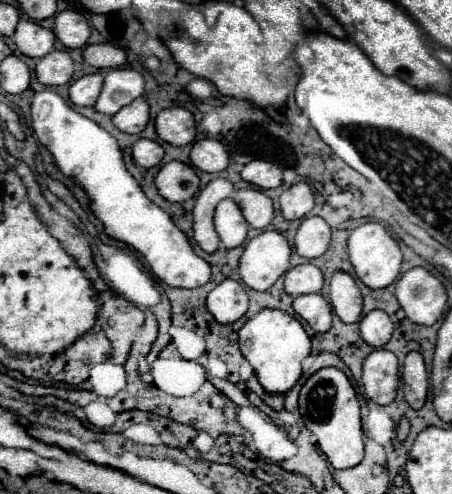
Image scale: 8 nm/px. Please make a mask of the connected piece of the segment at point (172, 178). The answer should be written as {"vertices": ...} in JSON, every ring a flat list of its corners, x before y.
{"vertices":[[169,161,159,169,155,185,163,199,179,203,191,199,199,191,199,177,191,165]]}

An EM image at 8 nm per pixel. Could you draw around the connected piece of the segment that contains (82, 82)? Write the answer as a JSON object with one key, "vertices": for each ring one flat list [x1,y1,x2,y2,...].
{"vertices":[[99,73,85,75,85,77,77,79,69,87,71,103,75,103,75,105,93,105,97,101,97,97,99,97,101,85,103,85,103,77]]}

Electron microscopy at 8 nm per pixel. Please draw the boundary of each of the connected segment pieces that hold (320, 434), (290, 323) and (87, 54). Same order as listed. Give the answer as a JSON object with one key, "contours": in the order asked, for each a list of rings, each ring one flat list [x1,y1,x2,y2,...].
{"contours":[[[325,367,313,373,301,389,299,411,305,427,317,437,321,451,327,455,335,469,355,467,363,459,363,431,359,417,359,401,355,391,341,369]],[[263,309,251,317,239,329,239,347,243,357,253,367,259,383,269,393,287,393,299,381,301,363,311,353,311,341,303,325,279,309]],[[95,43,83,49,83,59,97,69,113,69,125,63,125,51,111,43]]]}

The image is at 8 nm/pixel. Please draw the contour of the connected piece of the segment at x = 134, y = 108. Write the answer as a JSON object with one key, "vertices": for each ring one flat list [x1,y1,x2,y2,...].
{"vertices":[[143,97,135,99,127,107,121,107,113,115,113,125,123,133,141,133,149,121,149,105]]}

